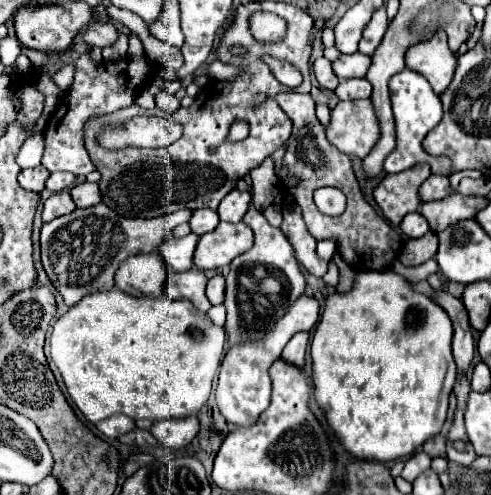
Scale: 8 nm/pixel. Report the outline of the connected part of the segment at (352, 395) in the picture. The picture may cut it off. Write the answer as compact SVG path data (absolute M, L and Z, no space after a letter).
M385 270L385 272L359 272L355 276L355 282L351 286L349 292L333 292L325 298L325 308L321 314L321 320L315 328L313 334L313 342L311 342L311 358L313 358L313 384L315 384L315 398L317 404L321 406L327 422L331 424L331 428L335 430L335 434L339 436L339 440L343 442L343 446L357 458L363 460L377 460L377 462L391 462L397 460L401 456L409 456L413 454L427 438L435 436L441 432L443 422L449 407L449 396L453 391L453 387L457 377L457 367L452 353L452 337L453 326L447 312L431 298L415 292L411 288L411 284L407 282L407 278L403 278L401 274L393 272L393 270Z

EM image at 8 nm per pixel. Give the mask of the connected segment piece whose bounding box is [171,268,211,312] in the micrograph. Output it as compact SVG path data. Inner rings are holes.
M191 268L189 272L179 272L173 276L171 284L177 288L179 296L193 302L193 306L201 312L207 312L211 308L211 302L205 296L205 286L207 286L207 276L201 270Z

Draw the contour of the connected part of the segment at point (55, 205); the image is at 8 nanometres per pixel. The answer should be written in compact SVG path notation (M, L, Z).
M67 190L63 192L57 192L53 194L47 202L45 202L45 208L43 208L43 222L51 222L53 218L59 218L63 214L69 214L75 210L75 204L69 196Z

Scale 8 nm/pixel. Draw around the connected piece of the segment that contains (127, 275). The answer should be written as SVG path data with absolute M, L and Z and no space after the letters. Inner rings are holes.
M159 252L129 256L117 270L115 286L123 292L139 292L141 296L161 296L165 290L167 272Z

